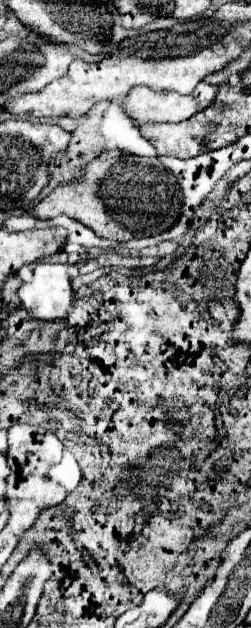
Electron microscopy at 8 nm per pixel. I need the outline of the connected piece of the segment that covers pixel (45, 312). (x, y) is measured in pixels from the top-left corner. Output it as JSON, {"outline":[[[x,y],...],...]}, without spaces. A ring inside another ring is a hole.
{"outline":[[[43,264],[33,270],[33,280],[17,290],[25,310],[35,320],[61,320],[71,312],[71,280],[67,264]]]}

